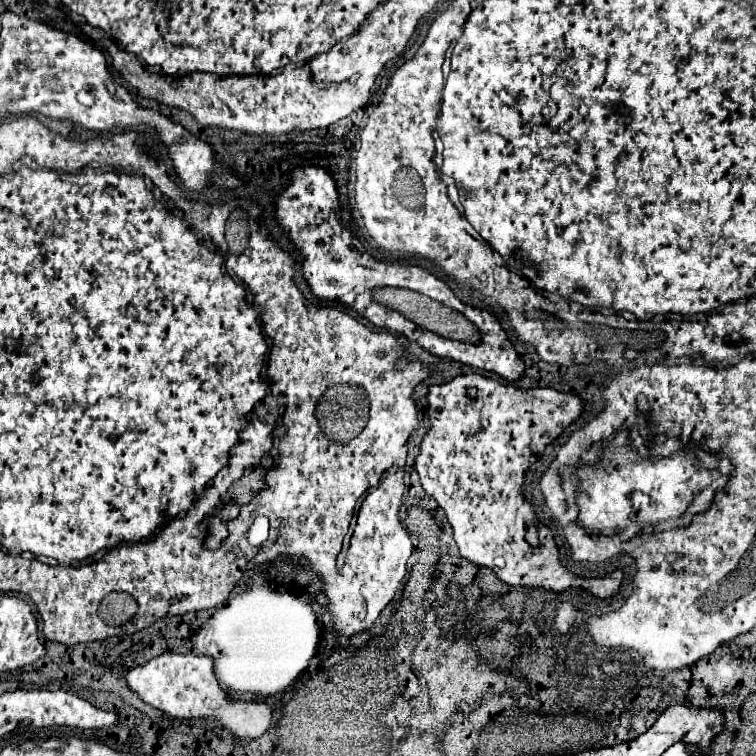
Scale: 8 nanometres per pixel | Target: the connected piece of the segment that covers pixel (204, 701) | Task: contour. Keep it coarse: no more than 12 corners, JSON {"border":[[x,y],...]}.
{"border":[[166,652],[127,686],[175,718],[217,718],[241,738],[271,726],[265,702],[231,700],[213,658]]}

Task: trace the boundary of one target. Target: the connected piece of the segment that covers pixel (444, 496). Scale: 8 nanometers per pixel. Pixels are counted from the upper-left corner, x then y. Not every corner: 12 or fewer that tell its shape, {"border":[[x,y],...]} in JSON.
{"border":[[479,374],[429,388],[415,470],[463,558],[509,586],[595,598],[623,572],[533,550],[523,478],[583,412]]}

